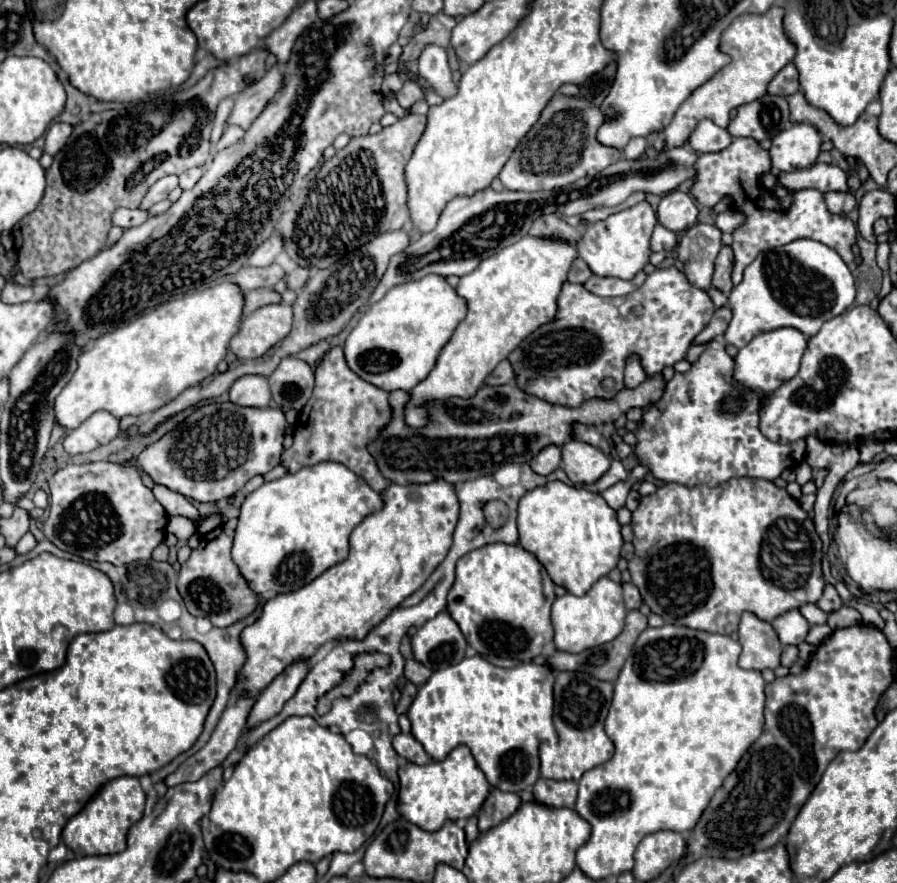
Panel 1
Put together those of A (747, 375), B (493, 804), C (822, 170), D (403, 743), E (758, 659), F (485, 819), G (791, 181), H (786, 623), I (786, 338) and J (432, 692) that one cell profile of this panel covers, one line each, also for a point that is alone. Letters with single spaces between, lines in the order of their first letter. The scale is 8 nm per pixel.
A I
B F
C G
D
E
H
J

